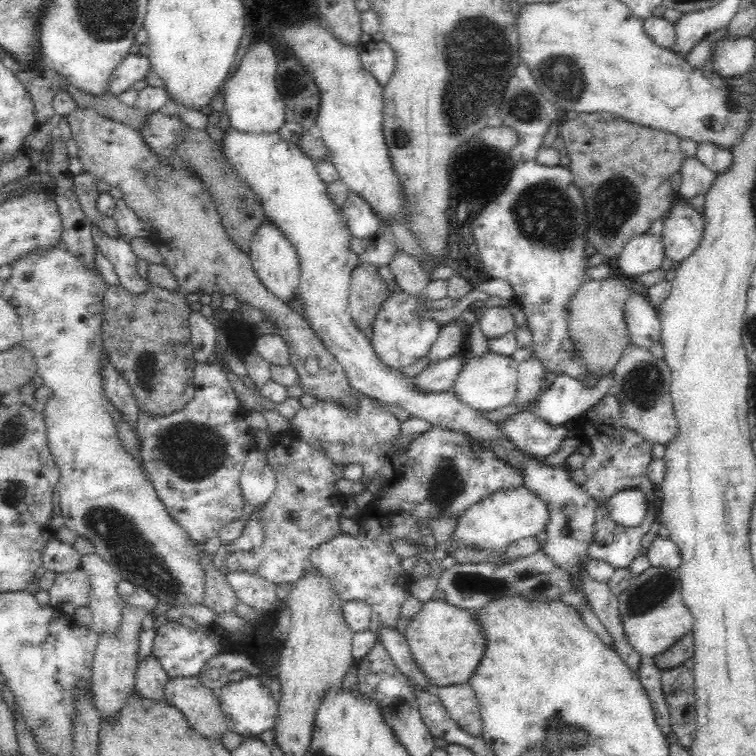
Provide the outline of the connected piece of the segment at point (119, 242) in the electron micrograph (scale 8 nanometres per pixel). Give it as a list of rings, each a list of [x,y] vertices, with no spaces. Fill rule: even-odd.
[[[92,224],[93,241],[97,250],[108,258],[114,267],[114,273],[118,275],[120,285],[131,294],[142,294],[152,288],[149,280],[140,277],[137,272],[137,258],[132,249],[128,238],[121,236],[108,236],[99,229],[98,225]]]

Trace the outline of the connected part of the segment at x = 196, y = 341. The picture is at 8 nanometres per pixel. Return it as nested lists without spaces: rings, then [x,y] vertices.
[[[191,312],[189,315],[191,326],[191,342],[193,345],[193,357],[197,363],[203,363],[213,354],[217,345],[214,326],[201,312]]]

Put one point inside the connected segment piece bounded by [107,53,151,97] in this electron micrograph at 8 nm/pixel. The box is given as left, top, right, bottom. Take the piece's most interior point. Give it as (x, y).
(134, 67)

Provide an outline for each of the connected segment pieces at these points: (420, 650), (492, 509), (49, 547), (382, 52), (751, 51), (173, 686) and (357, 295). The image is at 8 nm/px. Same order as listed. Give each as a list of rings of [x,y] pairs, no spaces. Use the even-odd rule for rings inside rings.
[[[434,599],[423,602],[420,610],[408,621],[405,639],[408,641],[410,652],[418,668],[428,679],[428,682],[434,684],[436,688],[468,682],[485,649],[483,629],[473,616],[472,611],[448,604],[446,601]]]
[[[524,485],[491,492],[458,516],[456,528],[451,535],[452,545],[448,551],[460,546],[488,551],[506,550],[512,542],[542,532],[548,524],[548,518],[548,505]]]
[[[54,534],[41,552],[41,566],[46,570],[63,573],[78,569],[81,558],[82,555],[73,546],[60,542]]]
[[[370,40],[362,44],[360,60],[364,70],[374,75],[382,88],[395,72],[396,59],[394,51],[384,41]]]
[[[750,37],[720,38],[713,43],[714,72],[723,78],[738,78],[755,65],[755,40]]]
[[[198,677],[169,678],[164,699],[184,713],[194,731],[209,740],[221,739],[228,730],[220,699]]]
[[[359,264],[352,272],[349,289],[349,314],[354,325],[364,332],[388,296],[388,286],[379,276],[379,268],[372,264]]]

